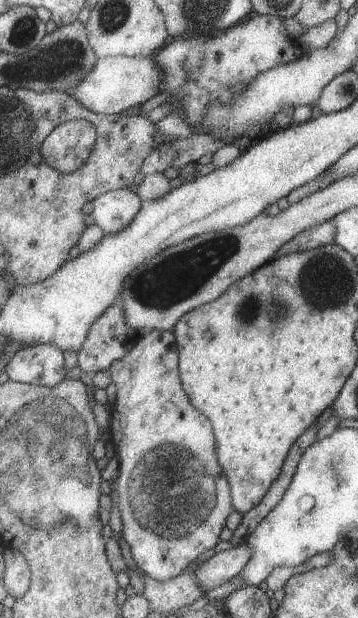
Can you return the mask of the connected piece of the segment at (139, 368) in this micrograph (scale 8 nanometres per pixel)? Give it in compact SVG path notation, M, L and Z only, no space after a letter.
M171 329L152 330L147 332L147 334L143 334L133 345L133 348L123 358L115 360L108 369L112 376L112 382L117 387L117 398L111 410L108 442L112 454L118 459L118 490L115 492L115 497L120 507L123 538L129 544L136 566L156 581L166 581L185 573L185 569L193 560L200 554L203 554L203 552L215 548L215 545L220 541L219 535L226 526L227 518L234 511L234 504L230 495L230 484L224 475L221 465L218 463L216 438L211 421L205 418L201 412L197 412L197 408L193 408L193 404L189 402L189 397L184 391L181 380L179 380L178 344Z

